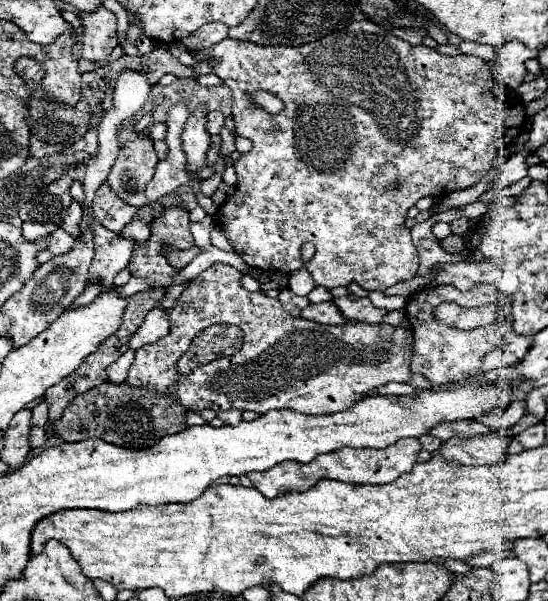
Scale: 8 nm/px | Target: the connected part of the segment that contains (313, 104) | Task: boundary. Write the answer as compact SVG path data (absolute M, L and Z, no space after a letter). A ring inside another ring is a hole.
M372 20L352 22L340 34L330 34L330 36L324 36L324 38L312 42L312 44L304 44L298 48L294 48L294 46L258 46L254 42L226 38L226 40L214 44L210 48L202 48L202 50L188 48L188 52L200 62L210 60L212 72L232 90L232 94L234 94L232 118L236 122L238 136L244 136L252 142L252 150L242 154L236 160L236 176L238 176L236 190L216 212L218 226L224 230L228 242L232 244L232 250L236 254L240 254L242 260L250 268L274 270L280 274L292 274L292 272L300 270L304 266L302 256L300 256L300 248L304 242L314 242L316 254L308 262L308 270L310 270L314 282L324 286L324 288L348 286L350 282L356 282L364 290L384 292L388 286L394 286L398 282L414 278L418 272L418 250L414 248L410 230L404 224L406 222L406 210L424 196L444 196L444 194L450 194L456 190L470 188L476 182L480 182L480 178L484 178L486 172L492 168L492 162L494 162L498 150L504 148L506 144L512 144L522 134L524 124L526 124L524 104L520 102L520 98L516 96L514 90L506 88L500 80L496 80L490 74L490 68L484 60L480 60L476 56L464 56L464 54L442 56L434 48L412 46L412 44L396 38L388 30L380 28ZM256 90L266 90L266 92L278 96L284 102L284 110L280 114L272 116L272 114L262 112L260 108L252 106L250 96ZM392 182L400 182L400 190L394 190L394 192L388 190L386 186Z

